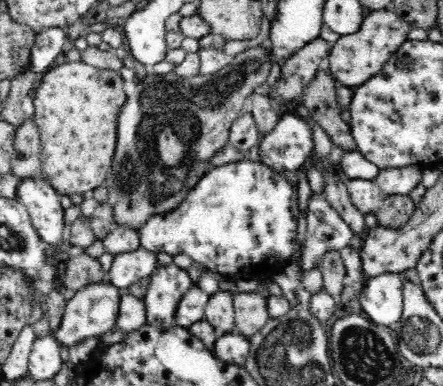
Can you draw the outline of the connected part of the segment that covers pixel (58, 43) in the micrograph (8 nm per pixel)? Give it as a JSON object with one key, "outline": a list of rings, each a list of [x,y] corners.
{"outline":[[[52,26],[36,34],[31,47],[29,70],[34,73],[47,72],[54,59],[62,53],[66,43],[66,30]]]}

